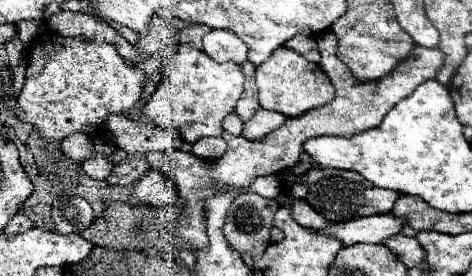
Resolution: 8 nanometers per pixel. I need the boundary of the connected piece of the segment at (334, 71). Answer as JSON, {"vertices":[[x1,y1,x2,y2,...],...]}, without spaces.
{"vertices":[[324,32,318,38,320,46,320,66,328,74,332,82,336,82,336,98,320,108,308,110,306,114,298,118,288,118,284,126,278,130,270,132,268,136,260,140,246,140,242,136,232,136,224,132,224,140,228,142,228,150,218,158,218,160,204,160,194,156,192,152,184,150,166,150,166,152,150,152,146,154,146,160,152,170,162,172,166,178,172,178,178,196,182,200,180,216,176,218,172,230,176,236,184,238,186,242,192,244,194,252,206,250,208,248,208,234,206,234,206,210,204,202,220,192,226,192,228,188,238,188,246,190,258,176,270,176,270,174,280,174,282,170,290,170,300,162,300,156,304,154,304,142,308,138,320,136,320,134,330,134,330,136,354,136,362,134,370,128,376,128,386,112,402,98,410,96,410,92,426,82,436,78,436,72,444,64,444,52,438,48,422,48,414,46,414,52,402,60,388,76,376,82,366,82,360,84,350,76,350,70,338,60,336,56,336,36,332,32]]}

